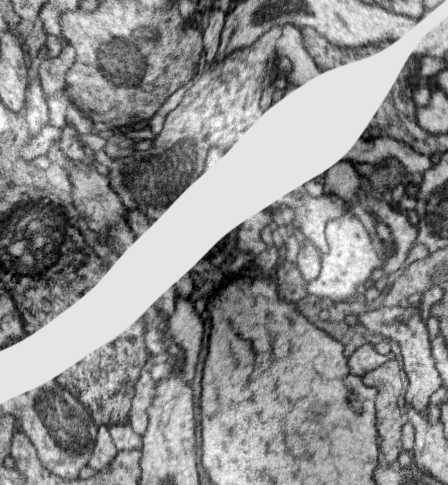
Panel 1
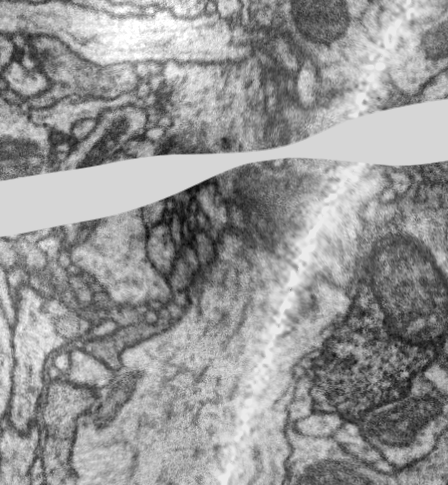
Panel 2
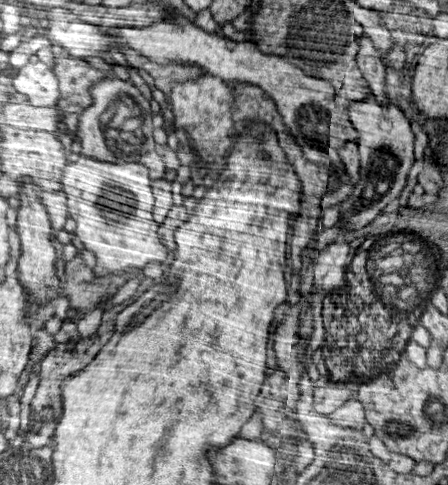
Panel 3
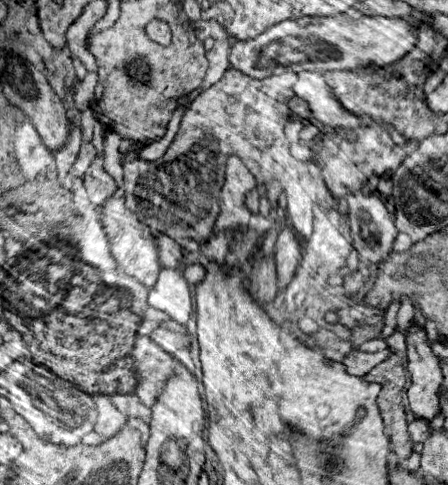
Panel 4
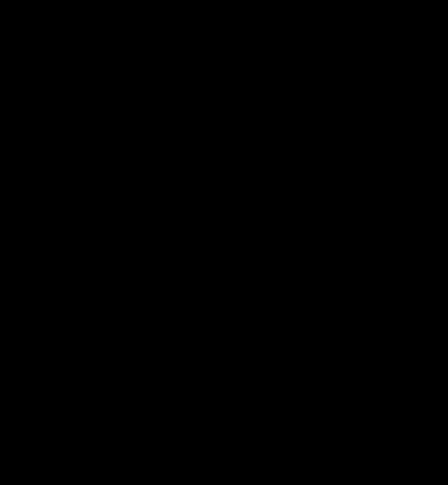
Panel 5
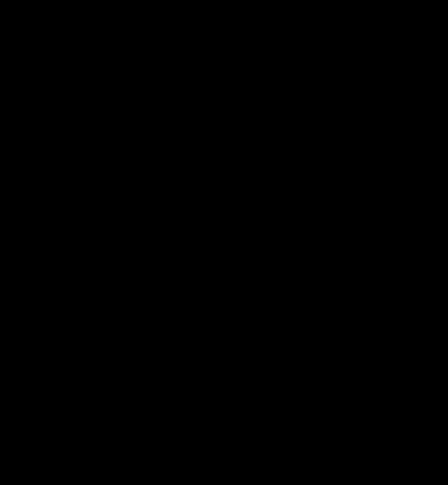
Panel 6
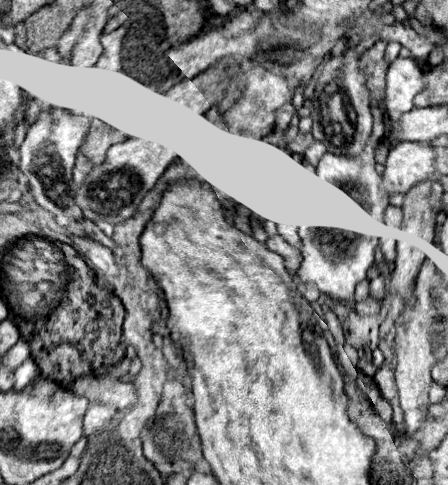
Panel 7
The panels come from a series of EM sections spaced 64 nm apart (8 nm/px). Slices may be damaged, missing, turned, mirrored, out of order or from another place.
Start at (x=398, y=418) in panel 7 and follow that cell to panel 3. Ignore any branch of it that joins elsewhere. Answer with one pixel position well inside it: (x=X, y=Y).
(x=43, y=345)

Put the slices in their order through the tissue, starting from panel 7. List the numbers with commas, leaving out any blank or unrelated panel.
7, 3, 2, 1, 4

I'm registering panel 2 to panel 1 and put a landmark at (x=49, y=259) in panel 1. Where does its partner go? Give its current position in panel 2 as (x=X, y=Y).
(x=389, y=328)

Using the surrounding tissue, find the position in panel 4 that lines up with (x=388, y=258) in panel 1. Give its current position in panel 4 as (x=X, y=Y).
(x=370, y=246)

